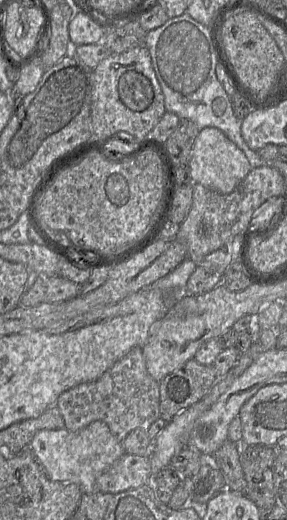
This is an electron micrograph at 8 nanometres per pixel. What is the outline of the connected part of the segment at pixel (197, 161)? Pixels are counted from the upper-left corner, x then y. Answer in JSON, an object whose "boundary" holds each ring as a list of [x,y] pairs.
{"boundary":[[[220,129],[200,130],[190,152],[188,166],[193,183],[198,183],[219,194],[228,194],[244,180],[252,167],[245,153]]]}

